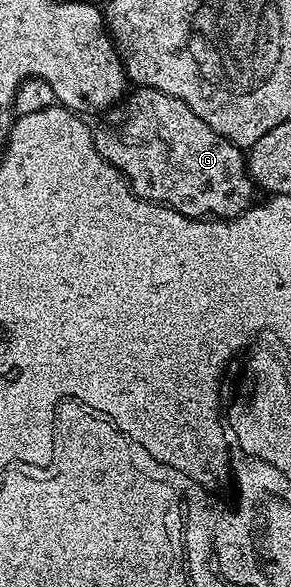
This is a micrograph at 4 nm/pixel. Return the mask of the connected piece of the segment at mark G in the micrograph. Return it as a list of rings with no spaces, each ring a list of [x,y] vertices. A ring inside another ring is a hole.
[[[138,86],[136,89],[130,90],[128,94],[122,98],[121,102],[110,107],[108,111],[100,116],[101,119],[92,128],[93,140],[95,141],[95,149],[106,159],[115,170],[120,171],[126,179],[129,180],[129,186],[132,187],[135,194],[146,203],[156,203],[162,207],[170,207],[172,211],[178,211],[186,215],[188,219],[234,219],[243,214],[248,207],[254,206],[253,191],[255,192],[255,184],[247,170],[247,155],[240,147],[236,147],[231,141],[224,139],[219,133],[215,133],[215,129],[211,129],[211,125],[207,125],[207,121],[200,119],[182,99],[174,95],[168,95],[162,91],[157,91],[154,87]]]

